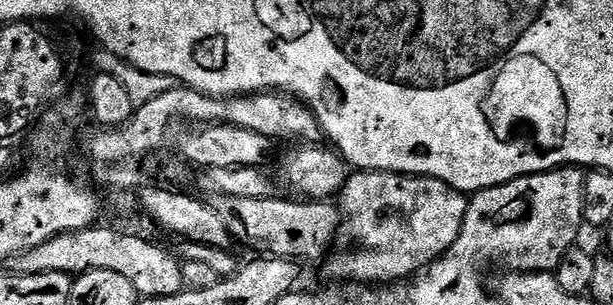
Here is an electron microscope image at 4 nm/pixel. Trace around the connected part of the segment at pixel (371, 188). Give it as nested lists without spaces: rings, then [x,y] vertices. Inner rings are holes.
[[[355,170],[347,174],[346,184],[336,196],[336,206],[341,234],[347,235],[358,247],[351,251],[335,250],[325,260],[326,271],[334,278],[331,280],[367,285],[393,285],[409,280],[415,273],[441,259],[442,254],[454,244],[456,237],[460,237],[460,225],[464,221],[467,202],[467,196],[463,192],[452,189],[452,185],[436,177]]]

